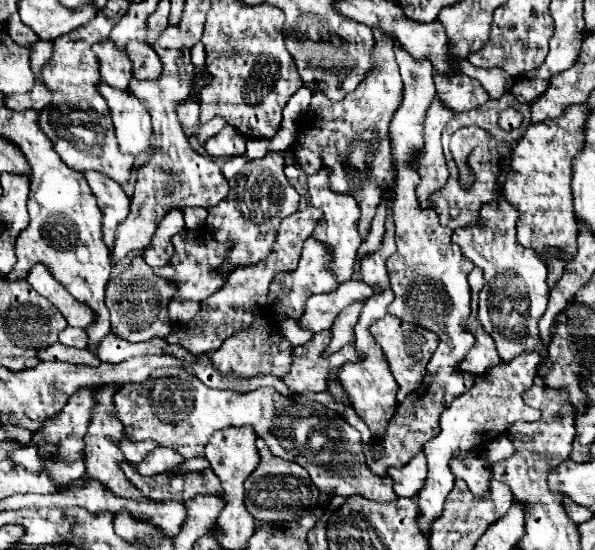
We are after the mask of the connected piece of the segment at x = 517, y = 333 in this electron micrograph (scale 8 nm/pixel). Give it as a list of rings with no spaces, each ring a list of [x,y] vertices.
[[[500,199],[488,203],[480,211],[480,221],[472,229],[456,229],[452,233],[452,241],[460,247],[464,257],[484,271],[478,321],[480,327],[494,339],[500,359],[512,361],[526,351],[538,351],[542,359],[546,359],[548,347],[540,339],[538,319],[544,315],[548,305],[548,271],[544,269],[544,261],[536,257],[536,251],[526,249],[516,241],[516,219],[516,209],[512,209],[506,201]]]

